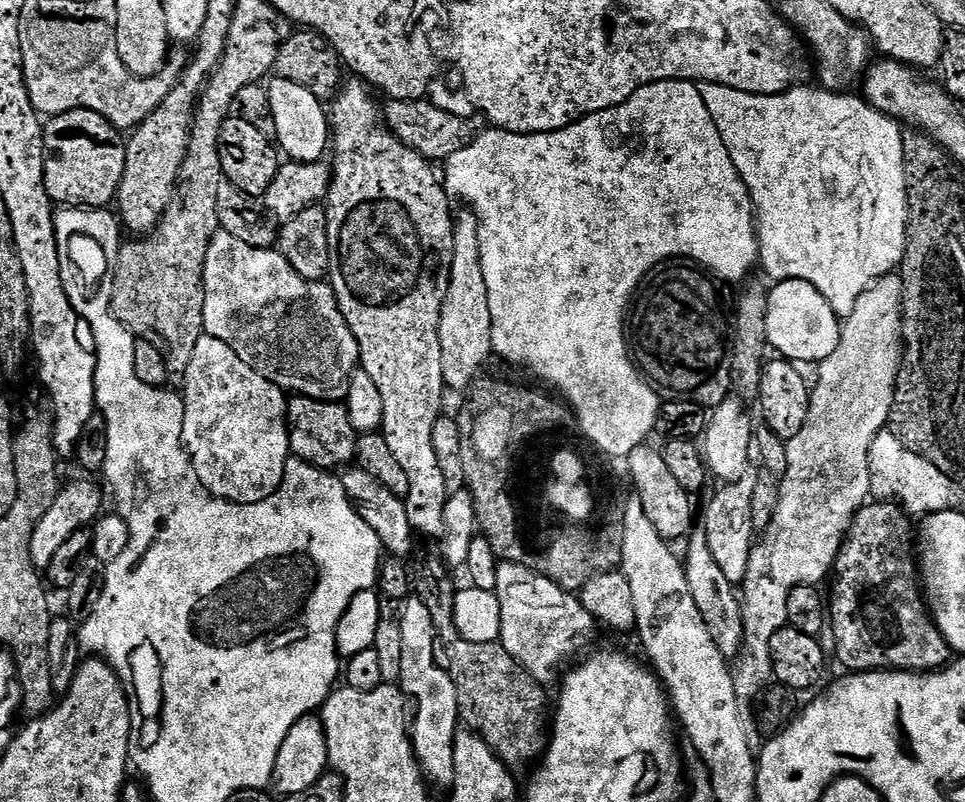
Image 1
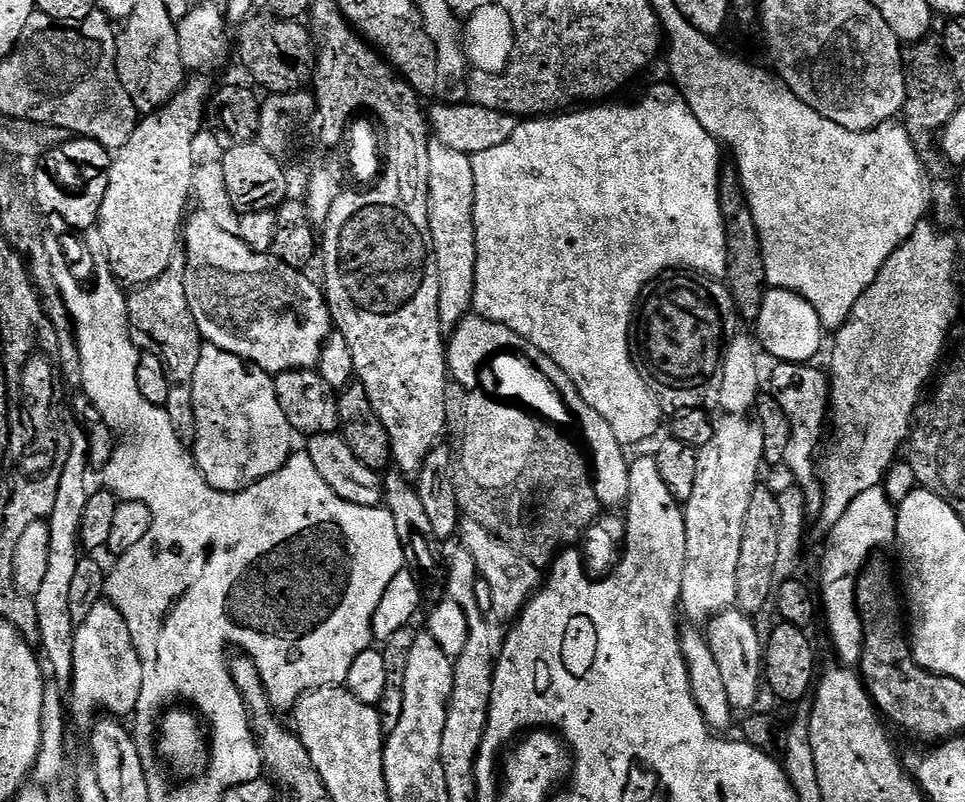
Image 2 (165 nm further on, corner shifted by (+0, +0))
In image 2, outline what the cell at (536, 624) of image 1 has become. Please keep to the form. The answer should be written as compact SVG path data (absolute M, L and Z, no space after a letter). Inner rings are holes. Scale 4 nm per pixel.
M461 519L458 538L470 550L476 563L477 573L490 586L491 615L497 621L499 621L498 619L515 621L527 606L528 601L536 595L541 587L541 569L536 568L517 551L512 550L510 546L500 541L489 530L483 529L478 522L470 519Z

